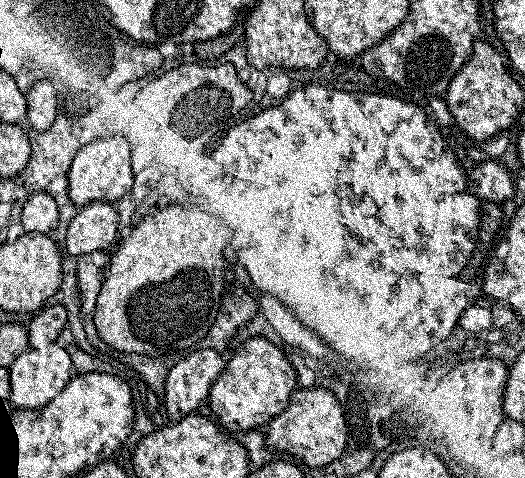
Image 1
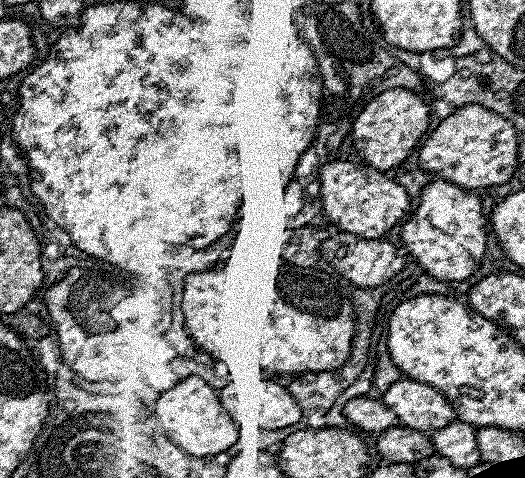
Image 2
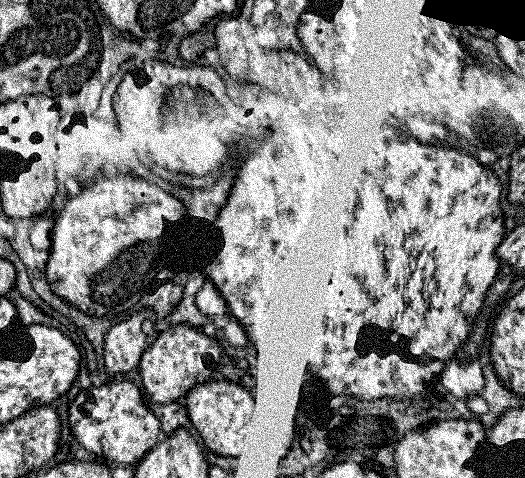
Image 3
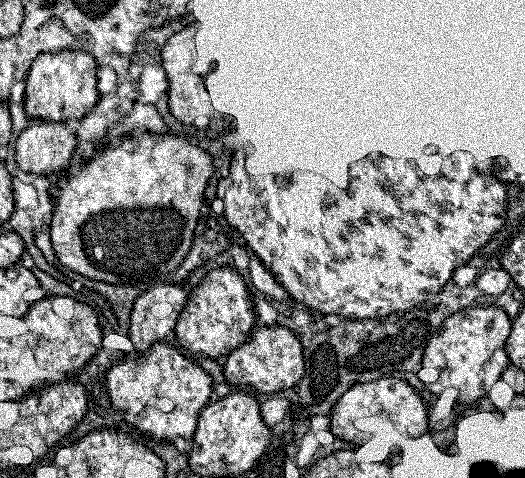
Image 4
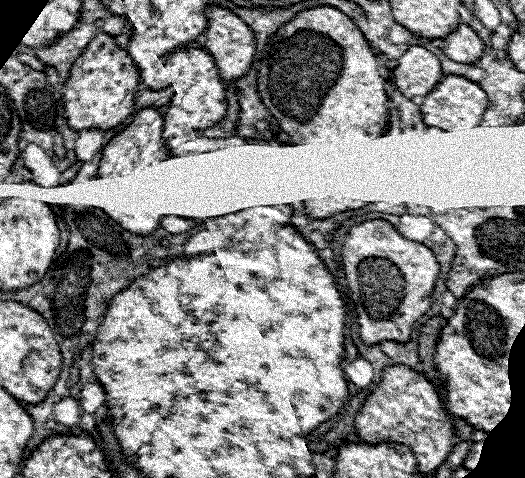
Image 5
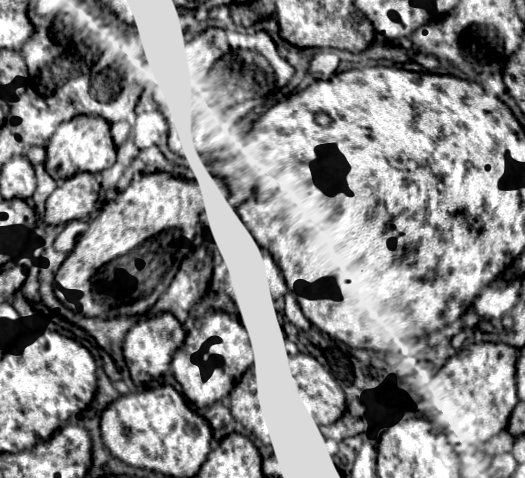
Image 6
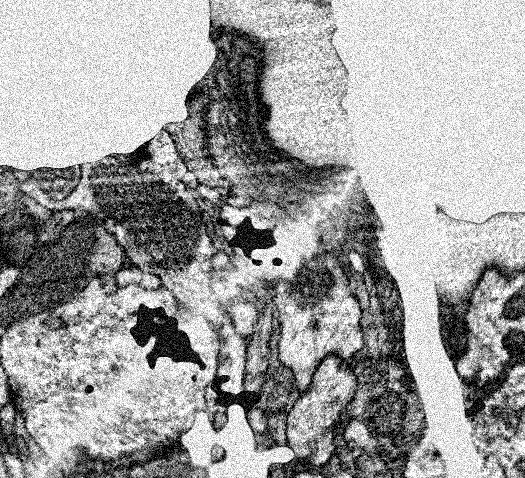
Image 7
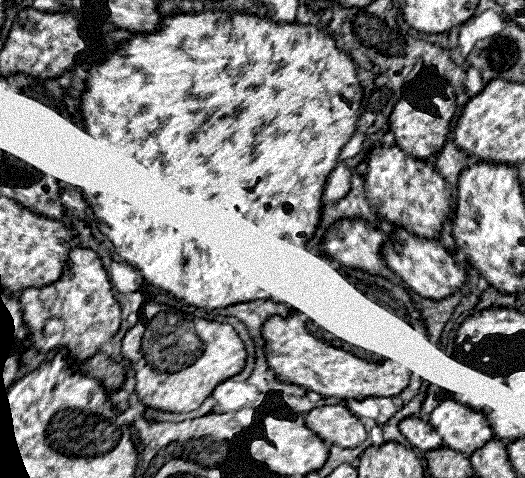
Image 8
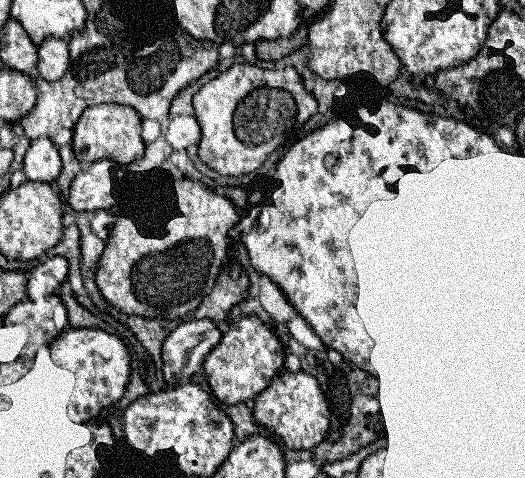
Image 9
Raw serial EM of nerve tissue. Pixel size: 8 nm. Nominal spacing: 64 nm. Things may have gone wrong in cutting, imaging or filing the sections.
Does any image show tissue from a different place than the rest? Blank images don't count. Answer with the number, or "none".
7

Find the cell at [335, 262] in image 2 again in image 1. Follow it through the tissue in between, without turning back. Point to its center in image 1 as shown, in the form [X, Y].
[190, 381]

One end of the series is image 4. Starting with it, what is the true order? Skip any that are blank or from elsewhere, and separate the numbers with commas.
4, 5, 1, 9, 6, 8, 3, 2

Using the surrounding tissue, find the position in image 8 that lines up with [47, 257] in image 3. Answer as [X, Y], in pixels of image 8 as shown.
[376, 396]

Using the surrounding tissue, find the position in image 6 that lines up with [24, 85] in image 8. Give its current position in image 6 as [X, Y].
[505, 43]

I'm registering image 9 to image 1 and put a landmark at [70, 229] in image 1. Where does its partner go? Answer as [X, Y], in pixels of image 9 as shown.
[73, 184]

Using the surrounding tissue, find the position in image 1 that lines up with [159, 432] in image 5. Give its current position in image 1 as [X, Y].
[438, 230]

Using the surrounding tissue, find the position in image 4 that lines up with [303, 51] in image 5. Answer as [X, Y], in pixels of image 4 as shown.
[118, 250]

